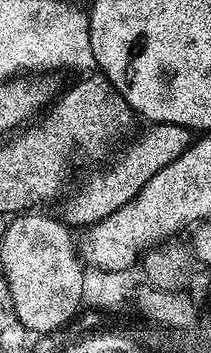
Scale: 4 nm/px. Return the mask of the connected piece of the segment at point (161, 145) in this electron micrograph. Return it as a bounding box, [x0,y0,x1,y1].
[59,123,191,229]

